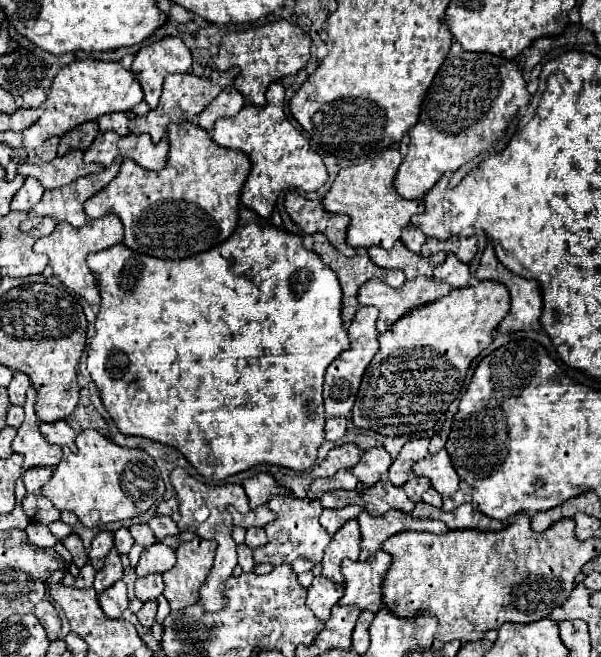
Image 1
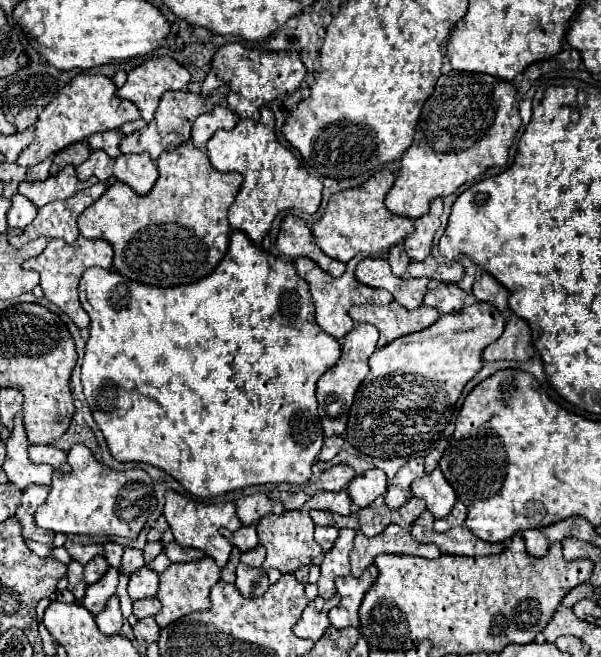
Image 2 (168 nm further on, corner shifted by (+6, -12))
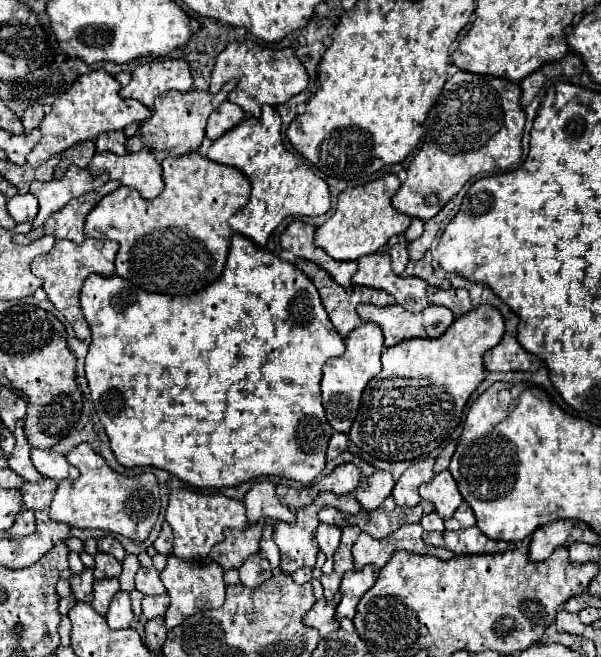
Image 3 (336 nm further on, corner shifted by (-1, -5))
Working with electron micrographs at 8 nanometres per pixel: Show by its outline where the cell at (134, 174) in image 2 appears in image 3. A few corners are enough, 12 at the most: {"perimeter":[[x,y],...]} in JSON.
{"perimeter":[[150,149],[122,155],[118,181],[146,199],[164,189]]}

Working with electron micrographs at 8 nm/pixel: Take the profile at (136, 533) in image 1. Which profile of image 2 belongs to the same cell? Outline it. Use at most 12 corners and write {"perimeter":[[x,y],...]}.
{"perimeter":[[125,548],[119,572],[131,576],[145,566],[143,552]]}

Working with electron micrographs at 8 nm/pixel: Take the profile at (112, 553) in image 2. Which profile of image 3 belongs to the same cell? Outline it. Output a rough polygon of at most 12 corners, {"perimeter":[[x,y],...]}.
{"perimeter":[[116,537],[98,539],[98,551],[122,561],[126,555]]}

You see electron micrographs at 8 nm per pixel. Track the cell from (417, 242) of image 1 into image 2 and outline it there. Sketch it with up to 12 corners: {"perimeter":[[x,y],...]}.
{"perimeter":[[401,244],[391,250],[389,264],[395,276],[403,276],[409,260]]}

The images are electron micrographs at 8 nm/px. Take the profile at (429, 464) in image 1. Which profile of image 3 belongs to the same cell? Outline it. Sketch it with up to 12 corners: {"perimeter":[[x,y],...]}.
{"perimeter":[[448,469],[422,483],[420,497],[450,519],[464,501]]}

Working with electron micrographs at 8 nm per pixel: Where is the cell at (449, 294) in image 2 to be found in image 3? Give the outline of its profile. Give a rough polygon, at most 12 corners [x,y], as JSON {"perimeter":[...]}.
{"perimeter":[[426,289],[430,303],[448,307],[456,317],[472,309],[466,289]]}

